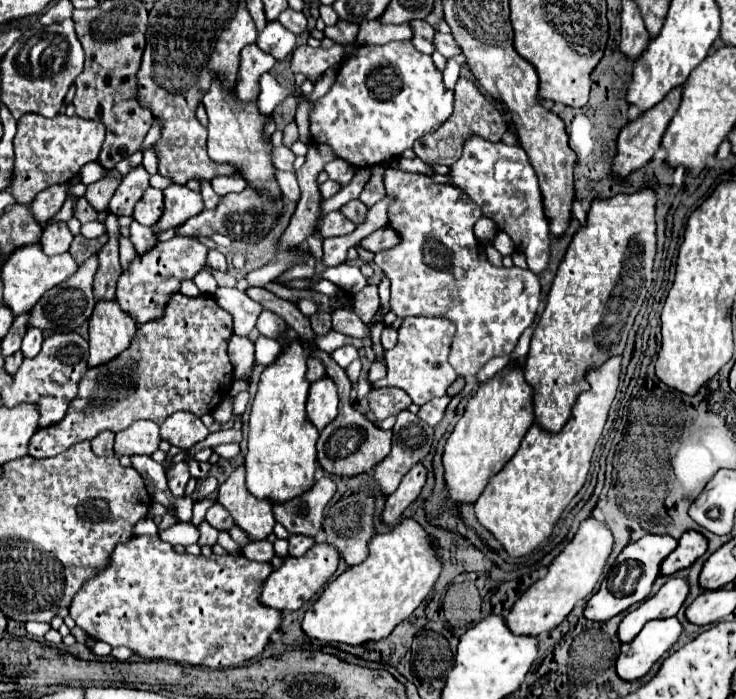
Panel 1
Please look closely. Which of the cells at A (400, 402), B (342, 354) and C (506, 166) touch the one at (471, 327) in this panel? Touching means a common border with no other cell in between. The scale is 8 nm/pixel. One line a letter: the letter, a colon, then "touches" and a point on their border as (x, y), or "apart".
A: apart
B: apart
C: touches (468, 197)

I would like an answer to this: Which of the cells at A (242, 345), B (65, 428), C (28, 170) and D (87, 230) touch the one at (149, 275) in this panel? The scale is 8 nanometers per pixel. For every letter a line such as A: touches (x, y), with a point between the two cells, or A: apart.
A: apart
B: touches (163, 311)
C: apart
D: apart

